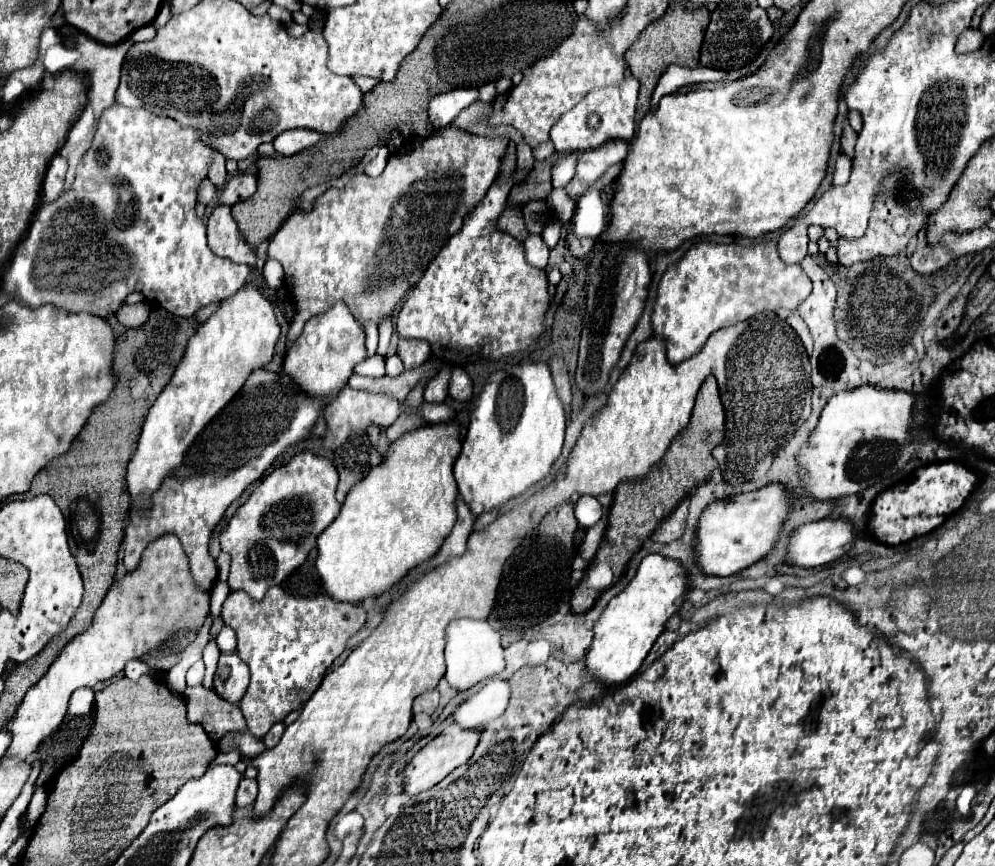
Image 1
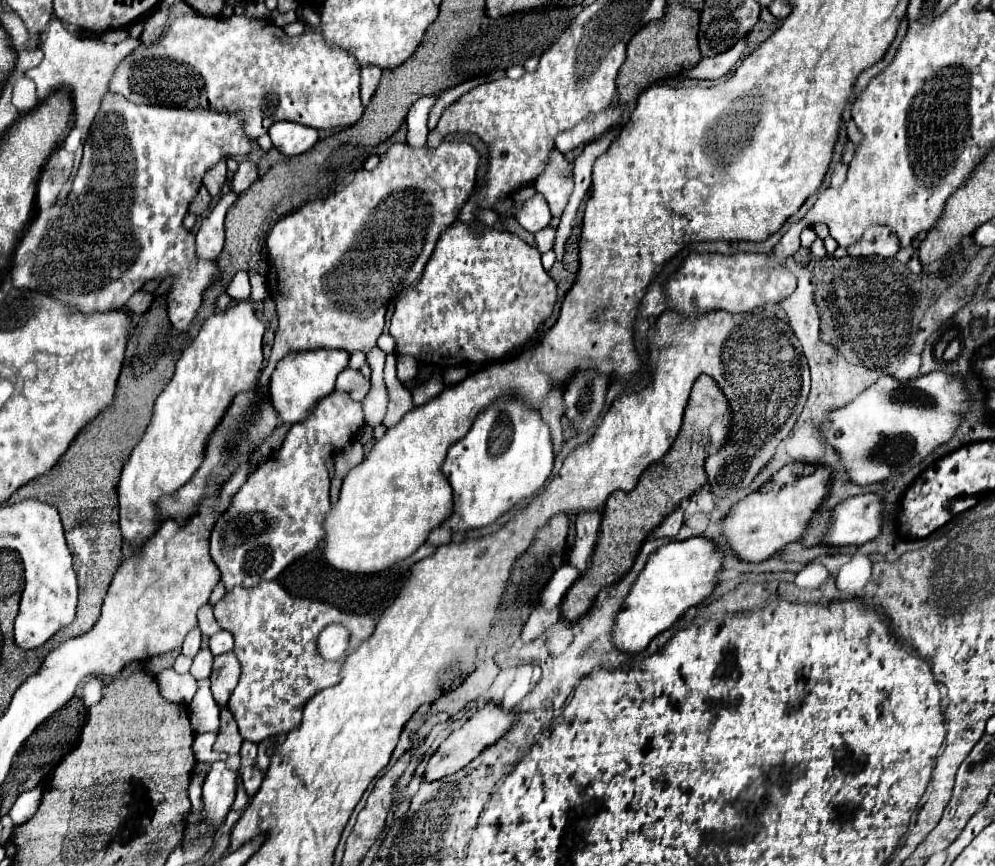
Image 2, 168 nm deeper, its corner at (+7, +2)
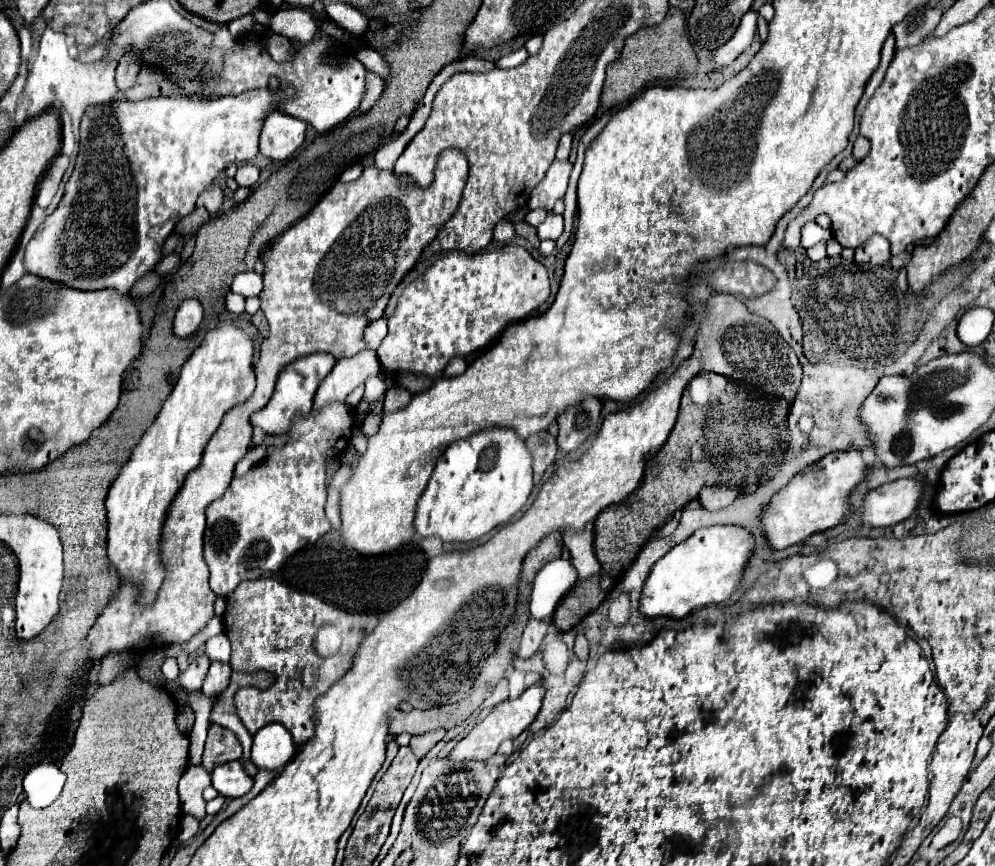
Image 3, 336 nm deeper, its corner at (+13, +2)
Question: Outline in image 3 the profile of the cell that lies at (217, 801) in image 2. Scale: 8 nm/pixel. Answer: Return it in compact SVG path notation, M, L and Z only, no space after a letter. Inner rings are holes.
M226 762L212 770L212 786L224 798L240 798L250 792L252 778L242 770L240 762Z

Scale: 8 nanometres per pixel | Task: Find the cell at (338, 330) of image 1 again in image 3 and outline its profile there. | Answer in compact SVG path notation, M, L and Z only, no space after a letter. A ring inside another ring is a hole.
M316 352L312 356L310 354L302 356L294 362L290 362L288 366L284 366L284 370L280 372L280 376L276 380L276 388L274 388L274 394L272 394L270 402L262 410L252 414L252 418L250 418L252 426L262 428L266 434L284 434L290 428L292 418L296 414L308 414L312 410L316 390L318 390L320 382L332 372L334 364L336 364L336 358L332 354Z

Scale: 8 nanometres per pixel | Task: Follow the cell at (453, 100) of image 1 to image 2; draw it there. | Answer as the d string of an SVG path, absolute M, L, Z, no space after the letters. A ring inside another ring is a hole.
M422 96L416 100L416 104L410 108L410 112L406 116L408 144L412 148L422 148L426 144L426 136L428 136L426 120L428 120L428 112L434 102L436 102L436 96Z

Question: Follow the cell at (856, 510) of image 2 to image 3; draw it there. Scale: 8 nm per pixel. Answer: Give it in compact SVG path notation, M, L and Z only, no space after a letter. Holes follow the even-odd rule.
M918 474L912 478L888 482L880 488L870 490L864 496L860 520L870 528L894 526L906 520L914 512L920 496L922 496L922 484Z

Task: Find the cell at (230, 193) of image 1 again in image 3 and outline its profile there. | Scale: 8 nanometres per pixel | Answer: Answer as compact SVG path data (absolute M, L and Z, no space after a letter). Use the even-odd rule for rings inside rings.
M248 162L248 164L240 164L234 180L236 180L238 186L252 188L252 186L258 182L258 174L260 174L260 170L258 170L254 164L250 164L250 162Z

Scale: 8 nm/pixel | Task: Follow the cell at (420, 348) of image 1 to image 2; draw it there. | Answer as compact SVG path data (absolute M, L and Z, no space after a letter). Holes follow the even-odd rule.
M400 356L396 368L398 368L398 380L400 382L408 382L418 374L418 360L412 358L412 356Z

